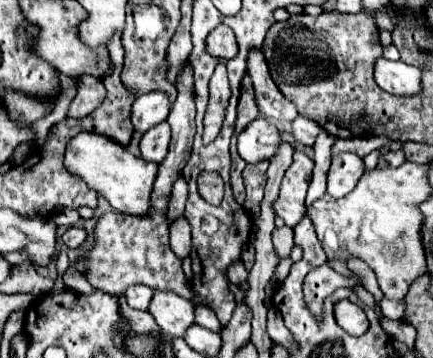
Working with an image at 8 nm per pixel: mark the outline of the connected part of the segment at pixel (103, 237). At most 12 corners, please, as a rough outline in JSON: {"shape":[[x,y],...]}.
{"shape":[[181,72],[147,216],[105,212],[83,278],[115,298],[133,284],[193,300],[165,218],[189,160],[193,76]]}

